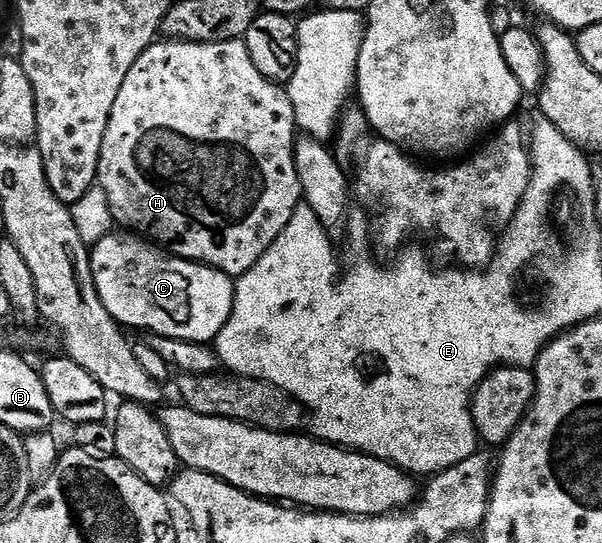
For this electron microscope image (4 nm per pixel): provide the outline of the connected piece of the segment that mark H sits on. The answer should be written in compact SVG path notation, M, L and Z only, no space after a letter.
M162 39L149 45L140 55L140 59L132 63L132 71L128 71L124 84L120 86L120 95L116 95L116 103L112 103L108 131L104 131L104 147L100 147L97 184L101 185L104 195L108 195L108 207L112 207L115 226L169 251L175 257L183 257L185 261L193 261L200 265L209 265L210 268L219 269L221 273L227 273L230 278L237 279L256 264L260 255L264 255L264 251L268 251L280 231L288 227L296 207L302 201L302 188L296 175L294 158L294 142L299 133L292 99L286 94L283 86L264 79L264 75L256 71L256 63L252 63L252 55L248 55L245 40L192 43Z

